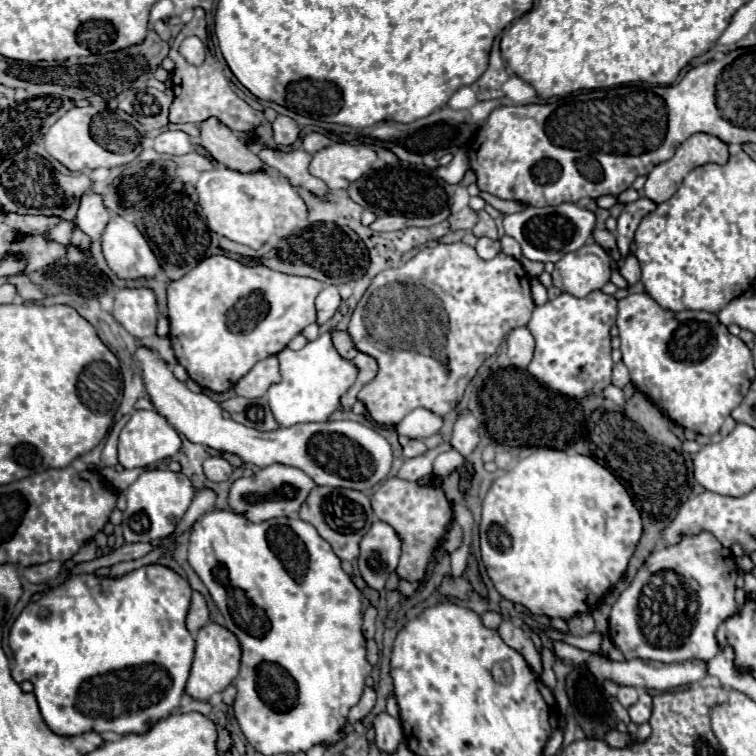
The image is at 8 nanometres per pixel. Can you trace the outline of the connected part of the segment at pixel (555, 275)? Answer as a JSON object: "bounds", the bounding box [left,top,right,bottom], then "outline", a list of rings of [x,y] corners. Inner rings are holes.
{"bounds":[552,240,610,298],"outline":[[[588,240],[580,250],[564,254],[556,264],[552,272],[552,284],[560,288],[562,292],[568,292],[576,298],[582,298],[590,294],[592,290],[602,288],[610,280],[610,256],[604,252],[602,246],[598,246],[594,240]]]}

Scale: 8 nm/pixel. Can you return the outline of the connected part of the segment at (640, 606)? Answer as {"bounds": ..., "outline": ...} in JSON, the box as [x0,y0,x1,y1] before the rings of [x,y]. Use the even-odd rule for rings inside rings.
{"bounds":[608,530,736,664],"outline":[[[702,530],[694,536],[684,534],[674,546],[662,546],[646,558],[632,584],[620,594],[618,602],[612,606],[608,636],[612,644],[622,650],[626,660],[644,658],[666,664],[680,664],[690,660],[708,662],[720,650],[716,646],[716,628],[736,610],[736,578],[736,556],[730,548],[724,548],[712,532]]]}

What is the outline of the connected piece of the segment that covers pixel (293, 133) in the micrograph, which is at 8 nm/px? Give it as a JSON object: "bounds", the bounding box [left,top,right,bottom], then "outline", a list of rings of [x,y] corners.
{"bounds":[272,114,300,146],"outline":[[[282,114],[276,116],[276,120],[272,122],[272,128],[274,128],[276,144],[282,144],[282,146],[294,144],[298,134],[300,134],[300,126],[296,124],[296,120],[292,120],[288,116],[282,116]]]}

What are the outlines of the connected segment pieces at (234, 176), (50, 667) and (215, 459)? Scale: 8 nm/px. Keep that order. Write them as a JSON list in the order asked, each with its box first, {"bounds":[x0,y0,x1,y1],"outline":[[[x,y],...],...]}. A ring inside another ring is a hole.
[{"bounds":[198,166,308,250],"outline":[[[216,166],[210,172],[202,172],[198,184],[198,204],[208,220],[208,228],[238,244],[246,244],[258,250],[270,236],[286,238],[294,228],[306,224],[308,208],[296,188],[276,172],[240,174],[224,166]]]},{"bounds":[8,564,194,736],"outline":[[[162,564],[142,566],[120,578],[96,574],[74,576],[52,588],[38,602],[30,602],[12,624],[8,636],[16,662],[12,678],[18,684],[32,682],[44,722],[60,736],[92,730],[142,734],[150,724],[170,716],[180,706],[194,654],[194,638],[184,624],[190,596],[190,584]],[[42,610],[48,610],[48,614],[42,616]]]},{"bounds":[204,456,232,482],"outline":[[[210,456],[204,462],[204,474],[212,482],[222,482],[222,480],[228,480],[232,476],[232,466],[220,456]]]}]

